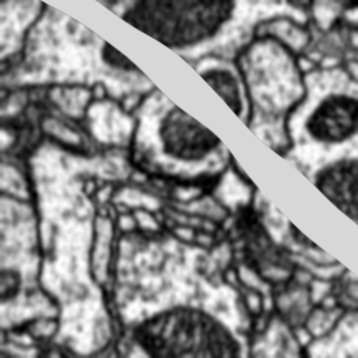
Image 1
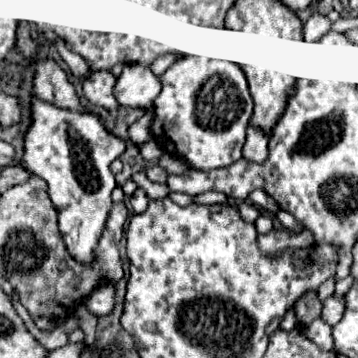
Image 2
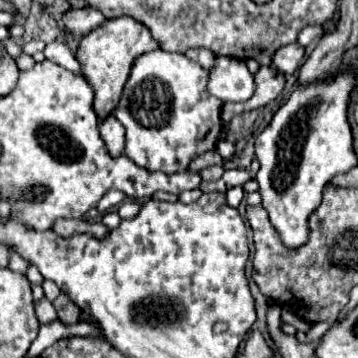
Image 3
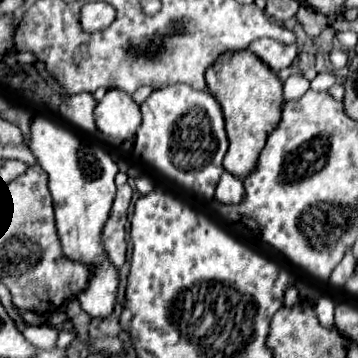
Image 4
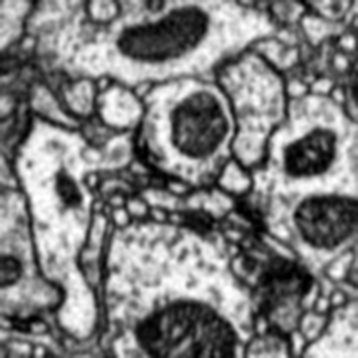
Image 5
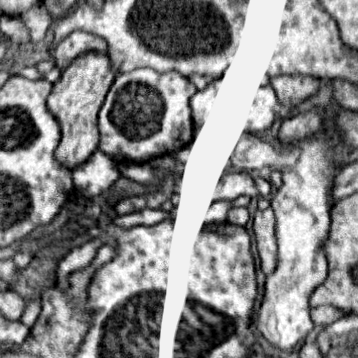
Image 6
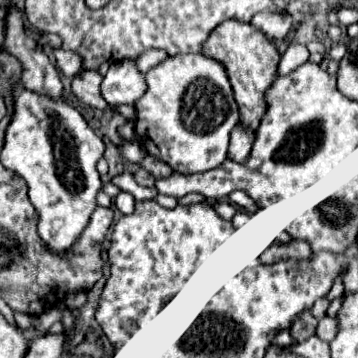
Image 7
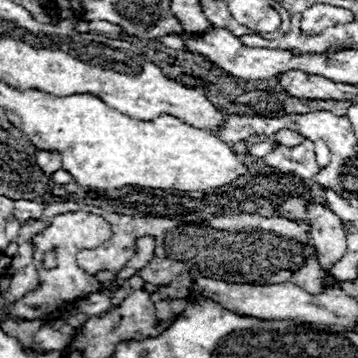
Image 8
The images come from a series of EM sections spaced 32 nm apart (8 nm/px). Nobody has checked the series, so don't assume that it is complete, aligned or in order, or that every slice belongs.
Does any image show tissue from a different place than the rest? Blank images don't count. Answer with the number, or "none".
8

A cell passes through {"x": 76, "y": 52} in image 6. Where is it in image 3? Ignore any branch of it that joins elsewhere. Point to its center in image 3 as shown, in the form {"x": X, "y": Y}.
{"x": 82, "y": 21}

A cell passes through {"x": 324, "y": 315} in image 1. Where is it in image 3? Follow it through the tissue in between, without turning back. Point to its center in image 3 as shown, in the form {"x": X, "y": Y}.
{"x": 46, "y": 314}

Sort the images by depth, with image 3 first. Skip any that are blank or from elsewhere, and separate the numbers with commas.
3, 7, 2, 4, 5, 1, 6

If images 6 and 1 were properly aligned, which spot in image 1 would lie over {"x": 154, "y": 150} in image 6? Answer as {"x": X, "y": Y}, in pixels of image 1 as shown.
{"x": 173, "y": 169}

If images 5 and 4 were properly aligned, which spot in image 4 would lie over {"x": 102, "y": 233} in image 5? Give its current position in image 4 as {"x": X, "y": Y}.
{"x": 128, "y": 203}

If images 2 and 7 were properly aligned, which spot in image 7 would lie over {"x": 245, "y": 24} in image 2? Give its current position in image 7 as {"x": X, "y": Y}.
{"x": 225, "y": 54}

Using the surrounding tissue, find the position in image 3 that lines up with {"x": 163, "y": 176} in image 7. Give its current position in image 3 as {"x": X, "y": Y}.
{"x": 194, "y": 172}

